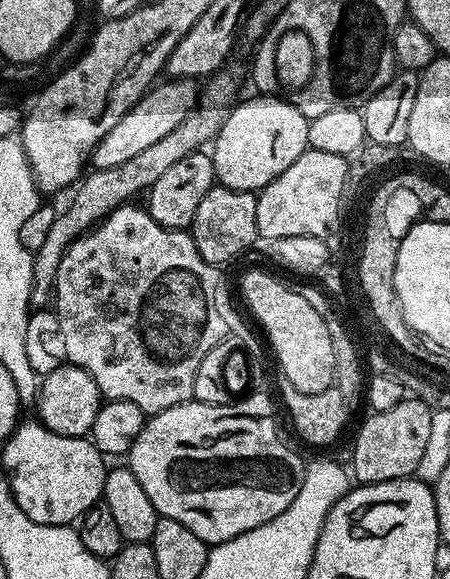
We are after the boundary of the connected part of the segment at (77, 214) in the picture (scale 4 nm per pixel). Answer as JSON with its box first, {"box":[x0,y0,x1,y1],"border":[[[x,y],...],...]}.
{"box":[30,68,239,308],"border":[[[223,68],[216,74],[211,74],[208,79],[210,87],[201,91],[198,104],[192,112],[188,112],[188,116],[184,116],[184,120],[180,120],[180,124],[176,127],[176,132],[168,132],[168,136],[156,140],[156,144],[148,144],[148,149],[140,152],[137,156],[132,156],[132,160],[126,161],[125,164],[116,164],[116,168],[104,168],[103,170],[91,169],[77,183],[76,189],[73,191],[74,199],[66,206],[66,211],[51,224],[46,230],[46,239],[42,242],[42,247],[36,250],[34,254],[34,283],[32,284],[32,292],[30,293],[31,307],[38,308],[46,301],[51,301],[52,295],[55,293],[54,281],[56,280],[56,272],[60,268],[60,260],[64,256],[64,252],[74,243],[75,240],[81,238],[91,228],[98,225],[106,215],[117,208],[117,206],[127,205],[131,201],[133,194],[149,191],[152,184],[156,184],[156,180],[160,180],[160,176],[164,176],[164,172],[168,172],[168,168],[172,168],[172,164],[177,164],[180,160],[184,160],[184,156],[199,153],[203,148],[209,147],[213,143],[214,138],[220,132],[220,128],[224,124],[224,120],[229,117],[231,110],[234,109],[239,101],[238,95],[238,78],[230,71],[230,68]]]}

